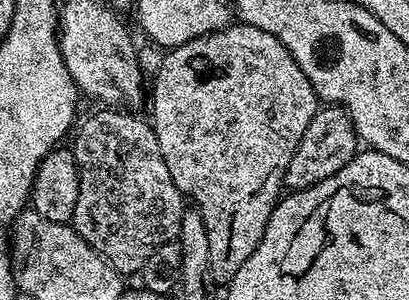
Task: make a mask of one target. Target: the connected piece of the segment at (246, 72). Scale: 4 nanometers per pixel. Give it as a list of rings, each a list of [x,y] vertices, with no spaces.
[[[230,24],[222,30],[212,30],[210,34],[199,36],[195,40],[185,42],[181,46],[172,47],[169,54],[157,66],[157,75],[153,78],[153,118],[151,125],[158,138],[159,151],[164,163],[171,172],[175,187],[184,196],[193,197],[192,205],[200,212],[207,228],[207,244],[211,244],[211,268],[209,273],[214,283],[227,284],[243,268],[247,256],[255,252],[259,240],[263,240],[263,232],[267,228],[267,220],[271,220],[271,212],[277,206],[285,186],[287,164],[291,164],[291,156],[295,156],[295,148],[299,148],[299,140],[303,140],[303,132],[307,132],[307,124],[316,116],[319,99],[311,80],[303,76],[303,68],[295,64],[295,56],[287,52],[287,48],[271,32],[263,32],[263,28],[255,28],[244,24]]]

